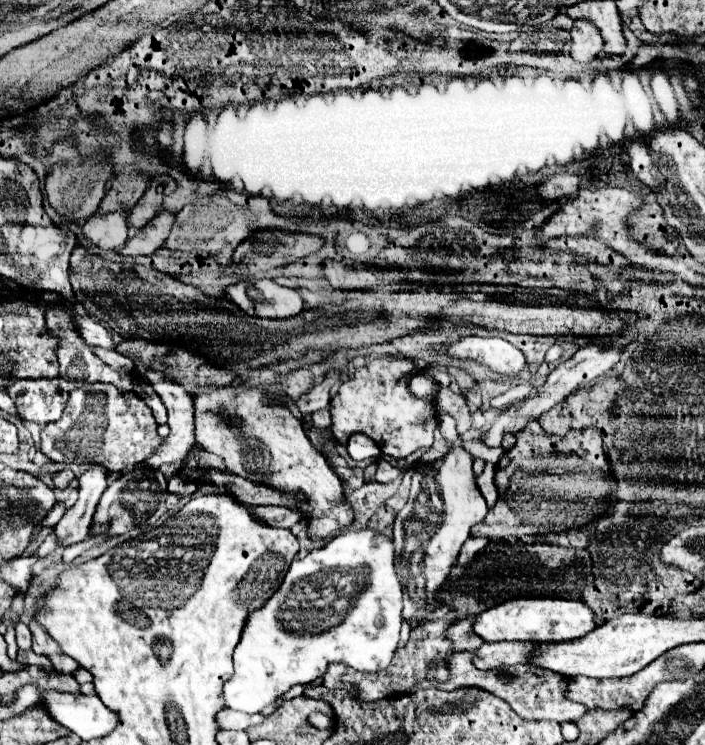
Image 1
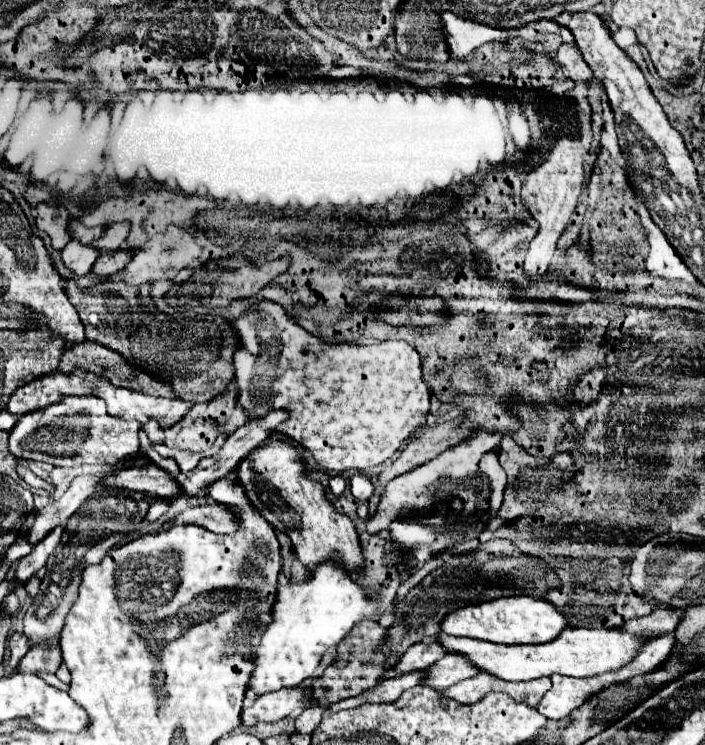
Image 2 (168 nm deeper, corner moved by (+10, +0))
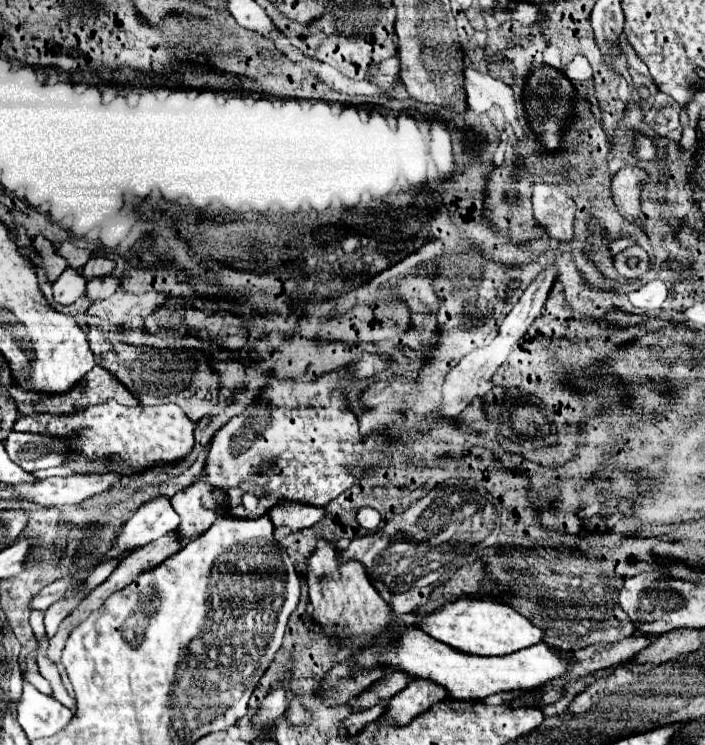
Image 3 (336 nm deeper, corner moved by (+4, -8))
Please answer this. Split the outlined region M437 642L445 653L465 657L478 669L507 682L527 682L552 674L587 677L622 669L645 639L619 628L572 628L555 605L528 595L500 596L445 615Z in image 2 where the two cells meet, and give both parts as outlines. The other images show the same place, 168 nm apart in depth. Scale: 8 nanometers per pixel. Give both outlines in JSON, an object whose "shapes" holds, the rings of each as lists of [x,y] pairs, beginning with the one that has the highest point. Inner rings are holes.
{"shapes":[[[[512,595],[460,607],[445,615],[440,622],[440,628],[441,632],[448,635],[473,638],[496,645],[531,645],[543,644],[556,638],[561,630],[567,628],[567,623],[563,613],[543,598]]],[[[567,627],[556,638],[543,644],[496,645],[495,643],[448,635],[440,631],[437,642],[445,653],[465,657],[466,661],[478,669],[479,673],[489,674],[507,682],[527,682],[552,674],[587,677],[622,669],[641,650],[645,639],[630,635],[619,628],[572,628]]]]}

